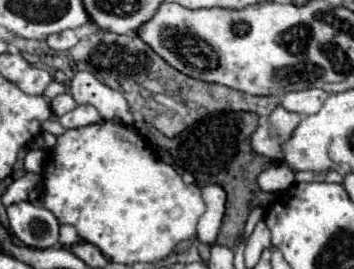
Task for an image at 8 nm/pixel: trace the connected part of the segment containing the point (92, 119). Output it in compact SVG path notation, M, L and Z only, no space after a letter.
M76 106L74 110L66 112L64 116L58 118L58 122L64 128L80 128L80 126L88 126L88 124L96 124L100 122L102 116L98 114L98 110L94 106Z

